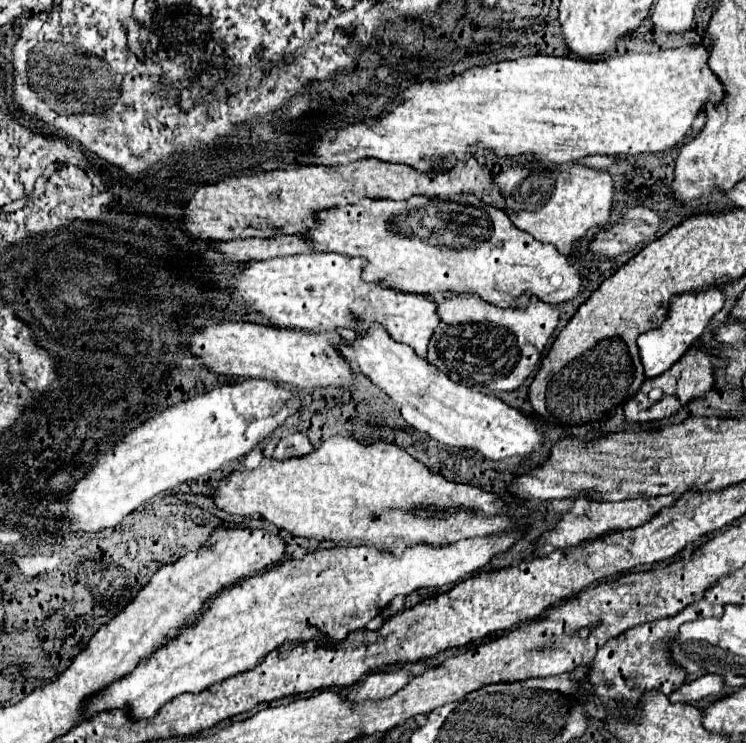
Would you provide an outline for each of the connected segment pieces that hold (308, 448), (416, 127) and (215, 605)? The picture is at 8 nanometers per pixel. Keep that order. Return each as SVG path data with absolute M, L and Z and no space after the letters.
M297 432L297 434L289 434L289 436L279 440L279 444L277 444L275 452L273 452L273 458L277 462L285 462L289 458L301 458L301 456L307 456L311 452L313 452L313 446L307 440L307 436Z
M687 44L653 54L617 54L599 60L531 56L477 66L455 78L407 88L391 102L391 106L387 106L387 112L377 122L325 132L311 148L311 156L305 164L339 166L361 158L377 158L383 162L407 164L425 172L439 166L435 160L449 168L455 160L463 160L485 148L491 148L497 156L531 154L543 164L567 164L593 154L637 156L643 152L663 152L687 136L693 120L707 104L717 106L723 102L725 88L709 68L707 60L707 46Z
M503 534L503 538L465 538L439 548L413 546L401 558L371 550L371 546L335 546L307 552L301 560L275 564L261 576L255 574L217 594L191 632L179 634L173 642L161 646L153 658L141 662L127 678L111 684L103 698L91 702L91 710L129 706L131 718L151 718L179 694L199 694L223 678L253 670L271 650L285 642L297 642L297 630L303 624L341 640L349 632L365 628L395 596L457 582L485 566L491 556L505 552L513 540L513 534Z

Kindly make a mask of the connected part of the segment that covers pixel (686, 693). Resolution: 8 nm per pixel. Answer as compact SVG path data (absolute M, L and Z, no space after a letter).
M701 676L689 684L683 684L681 688L677 688L669 700L705 700L709 696L715 696L723 690L723 680L721 678L715 678L715 676Z

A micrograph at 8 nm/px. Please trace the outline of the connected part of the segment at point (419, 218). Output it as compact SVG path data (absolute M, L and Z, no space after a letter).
M455 194L445 200L417 196L401 202L365 198L353 206L319 212L315 228L307 230L305 236L313 242L317 252L337 252L367 258L367 266L363 270L363 278L367 282L377 280L389 284L395 290L411 294L477 294L495 306L527 306L531 296L537 296L543 302L561 304L577 298L585 282L579 266L573 264L571 258L555 250L555 246L535 240L529 232L515 228L503 210L479 202L471 194Z

